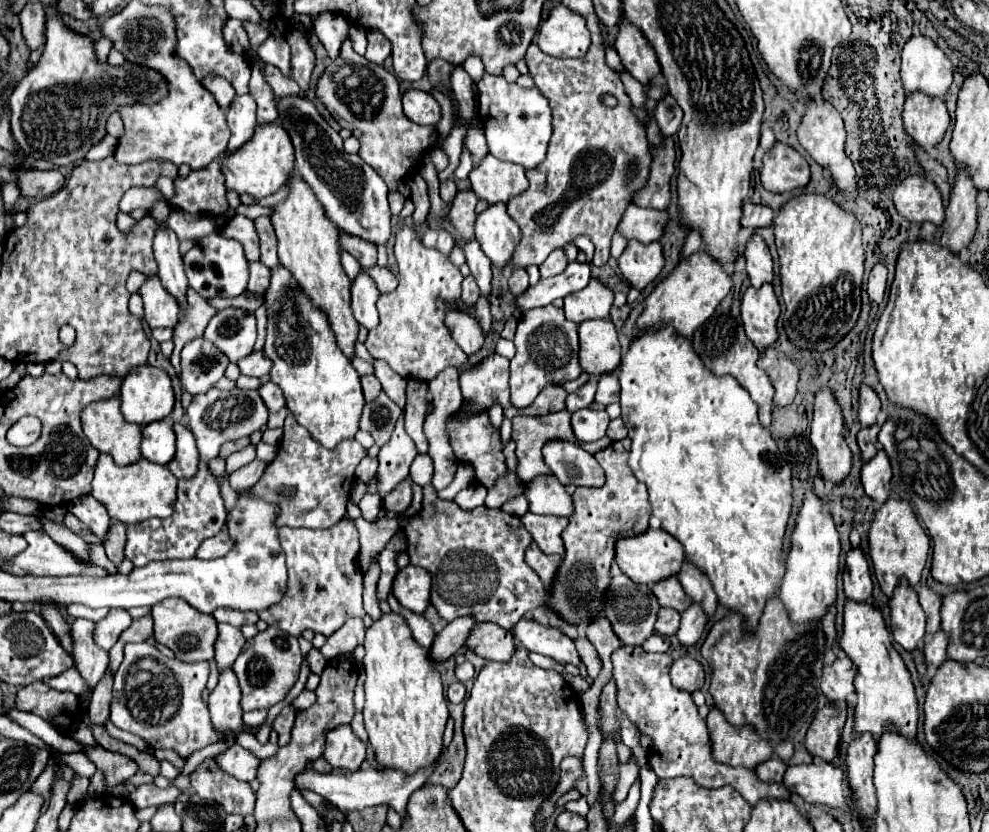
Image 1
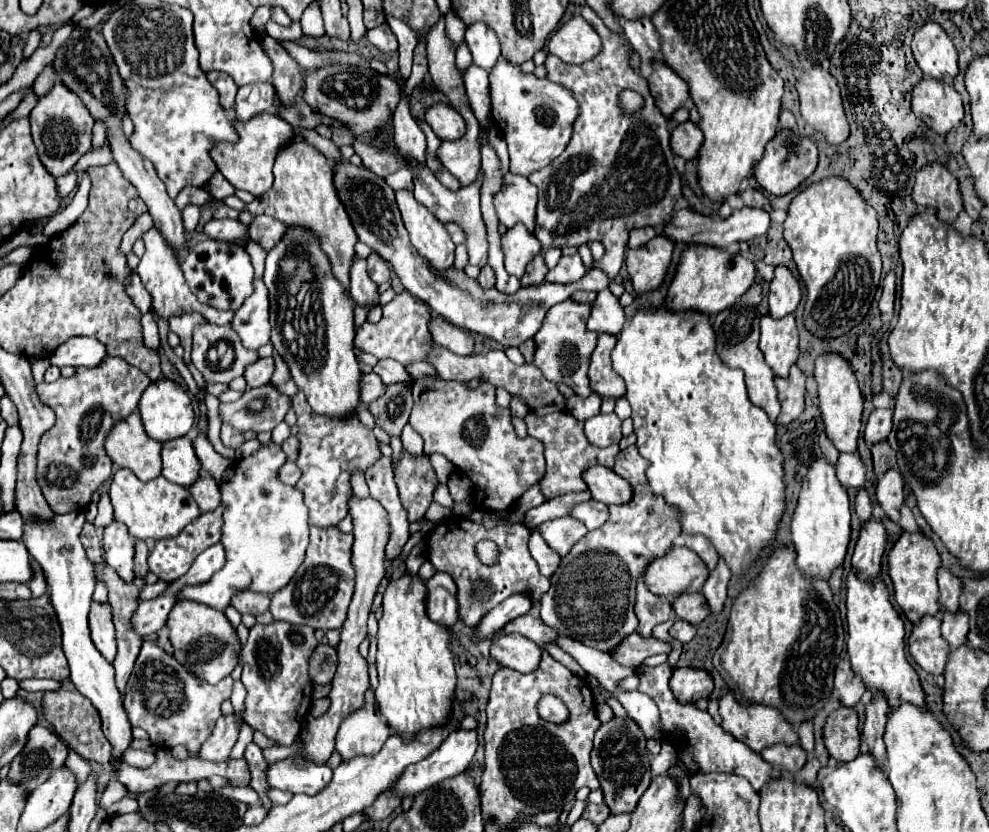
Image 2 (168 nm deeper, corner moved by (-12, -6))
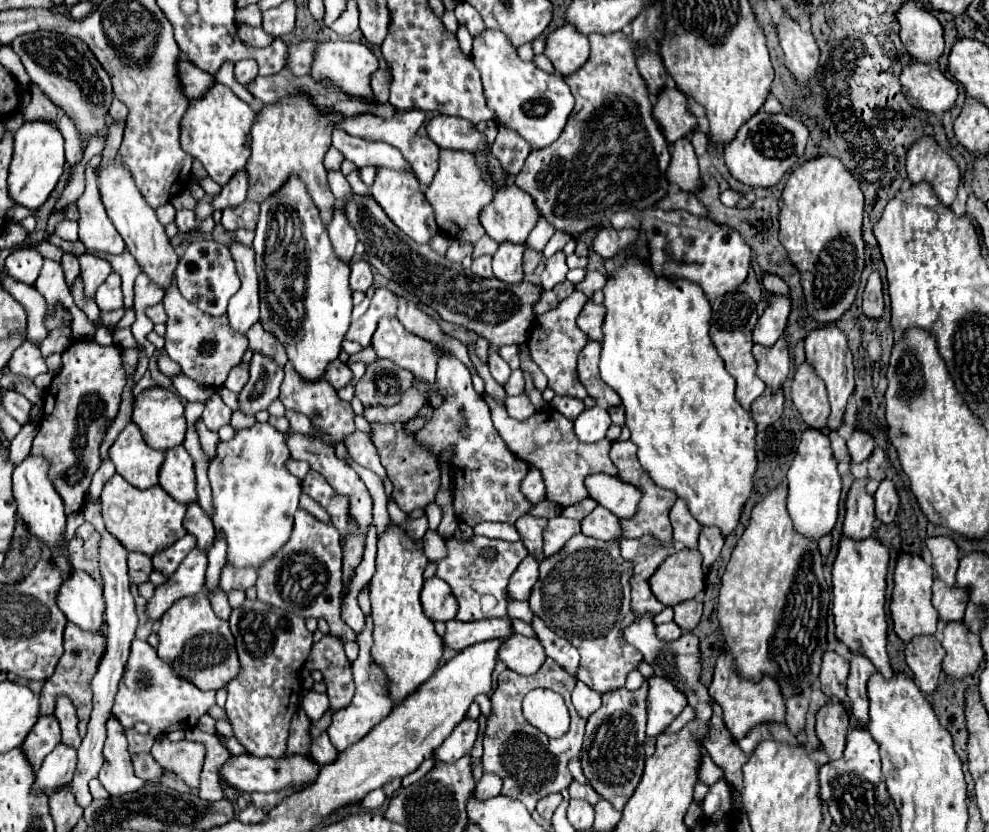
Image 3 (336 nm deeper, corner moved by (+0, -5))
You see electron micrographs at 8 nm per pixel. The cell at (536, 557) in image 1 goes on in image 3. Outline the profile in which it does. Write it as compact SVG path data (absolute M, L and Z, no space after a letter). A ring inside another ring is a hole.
M524 514L524 516L520 516L520 520L516 520L516 530L520 532L524 546L538 560L544 560L542 532L544 532L546 524L548 524L546 518L538 518L538 516L532 516L532 514Z

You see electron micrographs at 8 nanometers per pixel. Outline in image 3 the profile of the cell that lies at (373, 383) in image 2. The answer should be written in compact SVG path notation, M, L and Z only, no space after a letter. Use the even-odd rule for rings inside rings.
M332 360L324 372L324 380L328 380L336 390L344 388L352 380L352 370L342 360Z

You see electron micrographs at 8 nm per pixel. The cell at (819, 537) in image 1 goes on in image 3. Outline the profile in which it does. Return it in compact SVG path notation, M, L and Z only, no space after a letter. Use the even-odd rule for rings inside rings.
M806 428L800 444L796 448L796 456L788 470L788 512L796 524L796 530L804 536L812 536L818 540L820 536L832 532L838 514L838 500L842 490L842 480L836 470L836 460L830 448L830 438L822 434L818 428Z

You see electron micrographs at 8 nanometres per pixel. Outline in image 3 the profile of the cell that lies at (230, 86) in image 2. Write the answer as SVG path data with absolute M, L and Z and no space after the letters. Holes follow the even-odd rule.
M178 60L178 78L184 94L190 100L196 100L196 96L202 96L208 90L208 84L212 84L214 76L208 76L206 72L200 72L194 64L188 64L188 60Z

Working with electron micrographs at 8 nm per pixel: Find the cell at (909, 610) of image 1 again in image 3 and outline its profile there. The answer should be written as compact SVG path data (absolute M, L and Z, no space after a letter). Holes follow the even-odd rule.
M916 636L916 640L906 644L906 662L924 694L936 692L944 654L942 644L934 636Z

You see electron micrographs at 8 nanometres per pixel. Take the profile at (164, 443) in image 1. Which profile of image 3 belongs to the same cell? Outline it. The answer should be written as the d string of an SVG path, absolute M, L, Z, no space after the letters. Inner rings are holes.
M184 446L170 448L166 452L164 466L160 470L160 486L180 504L198 502L194 462Z

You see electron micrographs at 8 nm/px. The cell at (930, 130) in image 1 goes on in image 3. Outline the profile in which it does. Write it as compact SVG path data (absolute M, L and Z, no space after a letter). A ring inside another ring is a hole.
M912 62L904 66L900 82L908 100L916 100L920 108L934 114L944 114L958 98L956 82L946 78L938 64Z

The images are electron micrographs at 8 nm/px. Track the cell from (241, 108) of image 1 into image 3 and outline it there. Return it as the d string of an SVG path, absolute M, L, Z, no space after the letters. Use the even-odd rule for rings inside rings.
M240 60L234 68L234 74L236 74L236 80L246 86L248 82L252 82L256 76L258 76L258 64L256 60Z

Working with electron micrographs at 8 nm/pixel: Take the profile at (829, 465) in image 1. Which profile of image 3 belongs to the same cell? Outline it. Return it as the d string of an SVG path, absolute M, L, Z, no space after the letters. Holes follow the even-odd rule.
M824 324L816 330L810 330L808 336L806 336L806 358L812 360L812 366L816 368L816 374L826 384L830 406L832 406L828 426L832 430L838 430L840 424L842 424L846 402L848 402L850 394L854 392L854 364L852 364L852 352L848 348L846 334L836 324Z

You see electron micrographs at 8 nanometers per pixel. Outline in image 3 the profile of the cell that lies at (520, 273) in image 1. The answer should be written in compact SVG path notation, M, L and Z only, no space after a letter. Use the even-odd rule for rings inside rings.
M526 246L526 252L524 252L524 272L532 274L536 270L536 266L542 262L542 258L544 258L542 252Z

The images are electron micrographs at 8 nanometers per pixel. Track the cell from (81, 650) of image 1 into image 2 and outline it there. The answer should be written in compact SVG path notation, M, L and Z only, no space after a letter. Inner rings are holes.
M92 603L90 609L90 633L96 649L104 655L108 663L116 657L116 639L114 639L114 625L112 625L112 611L110 605Z

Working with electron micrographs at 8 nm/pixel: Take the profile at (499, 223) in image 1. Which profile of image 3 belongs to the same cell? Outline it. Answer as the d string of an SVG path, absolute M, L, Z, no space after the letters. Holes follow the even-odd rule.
M502 244L498 252L494 254L494 278L506 282L506 284L518 284L524 280L522 270L522 254L524 246L520 244Z

